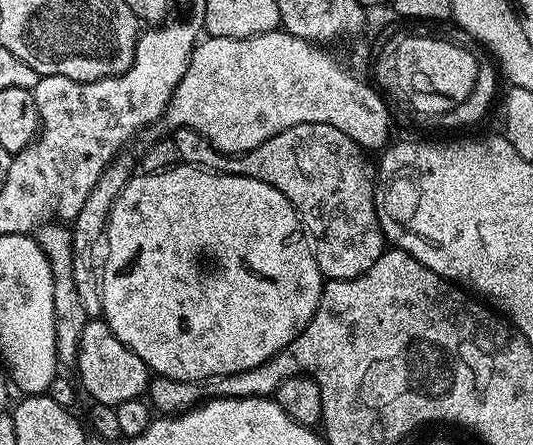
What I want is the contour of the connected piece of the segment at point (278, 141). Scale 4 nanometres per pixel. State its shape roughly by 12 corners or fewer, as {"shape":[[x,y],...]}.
{"shape":[[294,125],[224,155],[176,129],[180,162],[277,187],[324,278],[385,252],[376,170],[349,135]]}

